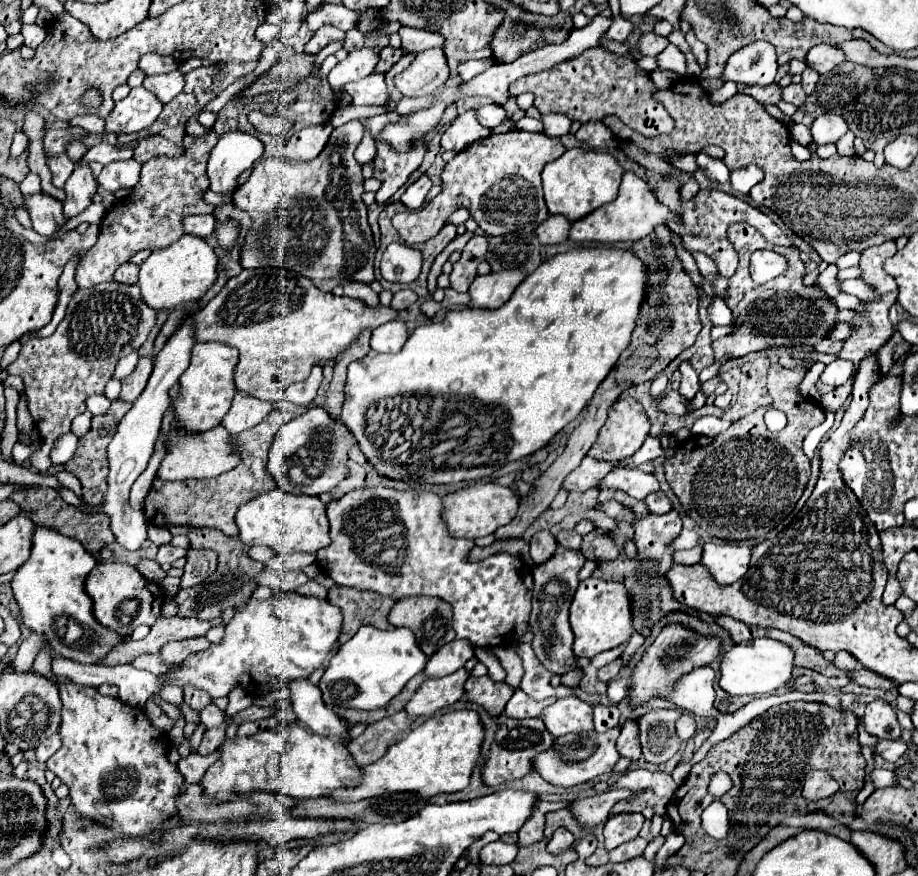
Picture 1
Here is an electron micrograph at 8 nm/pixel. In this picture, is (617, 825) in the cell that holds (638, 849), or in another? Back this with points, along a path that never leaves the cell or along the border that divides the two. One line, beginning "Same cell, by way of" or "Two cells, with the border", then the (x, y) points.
Two cells, with the border (607, 851), (611, 851), (612, 849), (619, 847), (622, 843), (639, 837)

